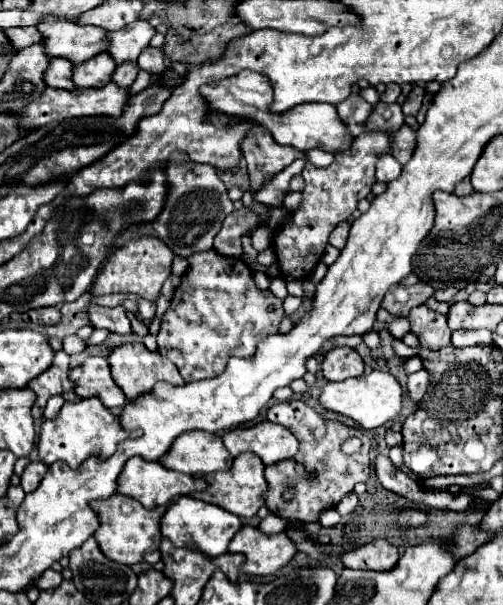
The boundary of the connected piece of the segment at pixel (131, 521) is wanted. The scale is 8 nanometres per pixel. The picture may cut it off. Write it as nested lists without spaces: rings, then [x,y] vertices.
[[[115,493],[109,499],[93,501],[91,507],[99,513],[99,519],[101,519],[101,525],[95,531],[95,539],[107,559],[123,563],[123,565],[135,565],[135,563],[155,565],[161,559],[161,553],[159,553],[161,517],[165,515],[167,507],[145,509],[139,501],[119,493]]]

